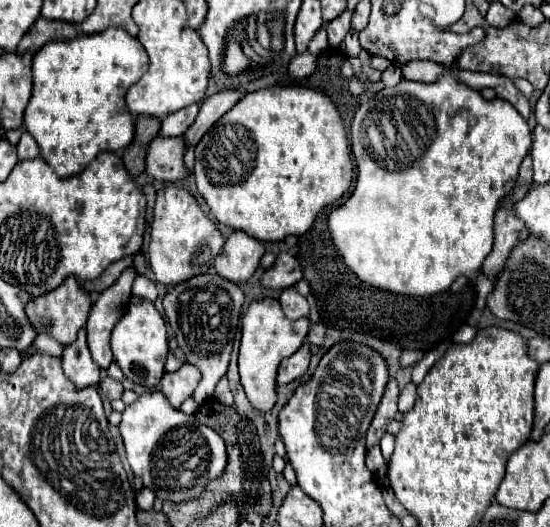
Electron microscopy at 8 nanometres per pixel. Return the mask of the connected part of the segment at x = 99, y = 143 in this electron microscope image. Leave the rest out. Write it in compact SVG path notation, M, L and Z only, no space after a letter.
M107 29L103 33L95 33L95 35L79 35L73 41L51 41L49 45L45 45L35 57L33 57L33 95L29 99L29 105L25 109L25 129L35 137L35 141L41 147L41 157L53 167L53 171L59 177L73 177L77 173L81 173L85 169L85 165L89 165L89 161L93 161L93 157L99 151L117 151L117 149L125 149L129 145L129 141L133 141L133 121L135 117L129 113L129 109L125 109L125 93L129 91L131 85L135 85L147 71L149 67L149 57L141 45L139 39L131 37L125 29Z

